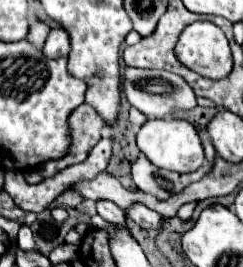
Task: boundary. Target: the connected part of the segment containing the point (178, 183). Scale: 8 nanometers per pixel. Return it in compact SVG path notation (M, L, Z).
M140 155L132 163L134 185L144 193L154 195L156 199L168 199L170 195L180 193L186 185L190 185L194 181L200 181L202 175L206 175L204 167L200 167L194 173L176 173L176 171L158 169L144 155Z

